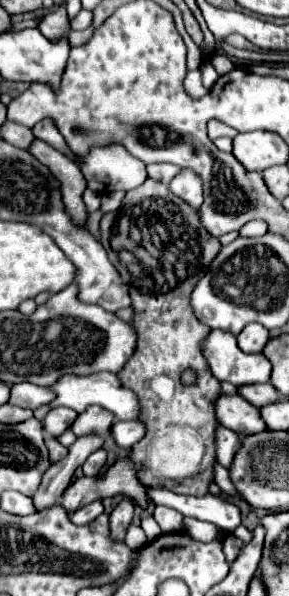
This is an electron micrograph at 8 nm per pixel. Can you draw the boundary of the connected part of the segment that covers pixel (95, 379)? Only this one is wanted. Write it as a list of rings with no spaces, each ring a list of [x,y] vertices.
[[[101,372],[101,374],[89,374],[89,376],[77,376],[77,374],[67,374],[65,378],[59,378],[57,384],[51,388],[53,394],[55,394],[55,400],[53,402],[42,405],[39,410],[35,410],[35,416],[41,420],[43,416],[46,416],[47,412],[51,408],[57,408],[57,406],[67,406],[71,410],[77,410],[77,412],[83,412],[87,406],[91,404],[97,404],[105,410],[109,410],[117,420],[135,420],[139,416],[139,404],[137,404],[137,396],[123,388],[121,382],[117,380],[115,374],[111,372]]]

